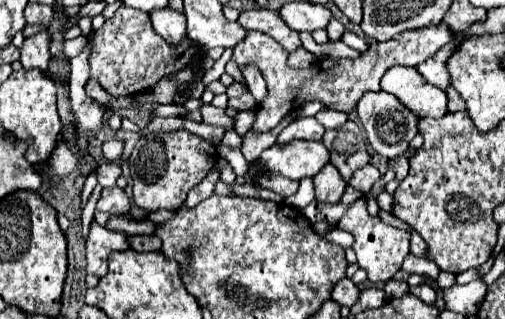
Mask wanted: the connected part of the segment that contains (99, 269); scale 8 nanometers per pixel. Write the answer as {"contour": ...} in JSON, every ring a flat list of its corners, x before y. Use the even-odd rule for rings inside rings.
{"contour":[[92,221,90,233,86,239,86,271,98,277,104,277,108,271,108,255,112,251,128,249,124,233,108,231,106,227]]}

